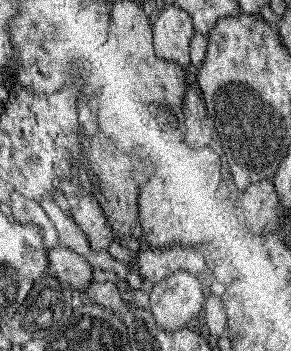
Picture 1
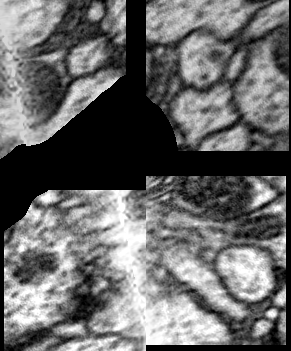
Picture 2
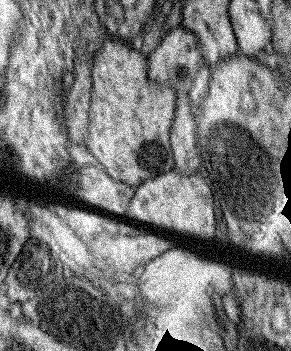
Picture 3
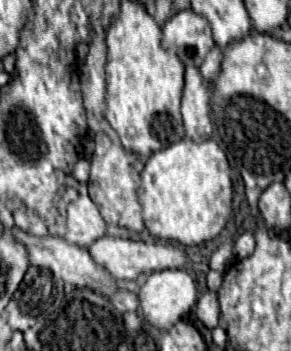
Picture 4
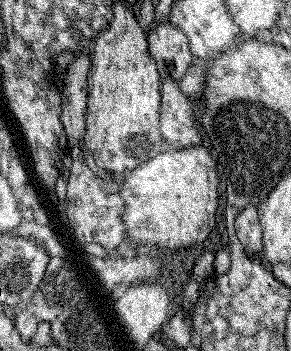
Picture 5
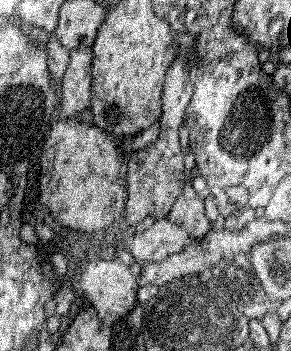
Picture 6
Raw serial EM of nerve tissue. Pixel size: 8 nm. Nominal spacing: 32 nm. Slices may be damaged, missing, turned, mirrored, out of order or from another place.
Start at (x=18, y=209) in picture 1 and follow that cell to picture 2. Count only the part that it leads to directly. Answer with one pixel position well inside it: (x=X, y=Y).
(x=82, y=219)

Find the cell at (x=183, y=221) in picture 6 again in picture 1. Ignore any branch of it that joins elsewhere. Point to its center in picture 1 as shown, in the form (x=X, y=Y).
(x=92, y=219)

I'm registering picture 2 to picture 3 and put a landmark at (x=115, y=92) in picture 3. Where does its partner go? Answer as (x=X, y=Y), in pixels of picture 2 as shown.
(x=176, y=6)

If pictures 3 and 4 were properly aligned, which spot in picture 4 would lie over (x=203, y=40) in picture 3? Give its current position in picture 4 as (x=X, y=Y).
(x=212, y=23)

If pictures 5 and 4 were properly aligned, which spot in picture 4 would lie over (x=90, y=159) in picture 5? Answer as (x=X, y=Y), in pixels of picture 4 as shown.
(x=116, y=138)

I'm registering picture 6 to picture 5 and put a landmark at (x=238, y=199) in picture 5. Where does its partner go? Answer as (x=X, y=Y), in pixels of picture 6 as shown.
(x=13, y=168)

